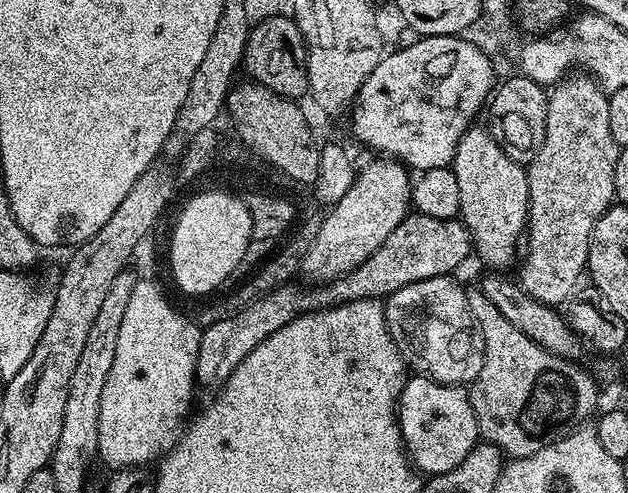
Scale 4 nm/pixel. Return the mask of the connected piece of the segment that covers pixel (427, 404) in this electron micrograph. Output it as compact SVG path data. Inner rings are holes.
M410 377L401 393L401 401L397 404L397 420L401 424L401 438L412 465L425 476L451 472L451 468L463 464L463 456L467 456L467 452L471 452L471 448L479 441L475 412L471 408L469 392L464 385L448 386L434 378Z

